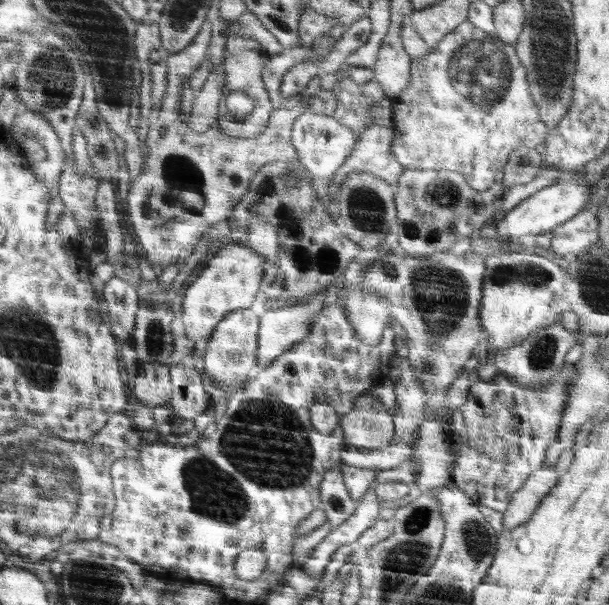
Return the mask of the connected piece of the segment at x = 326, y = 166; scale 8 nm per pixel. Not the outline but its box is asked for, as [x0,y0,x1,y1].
[291,111,360,178]

